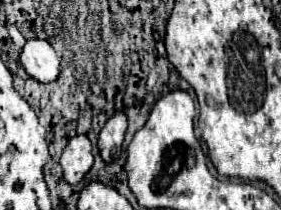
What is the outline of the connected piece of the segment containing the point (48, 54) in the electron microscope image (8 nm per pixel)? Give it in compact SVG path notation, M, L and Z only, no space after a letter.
M29 39L21 51L21 65L39 83L51 83L59 75L59 57L43 39Z

